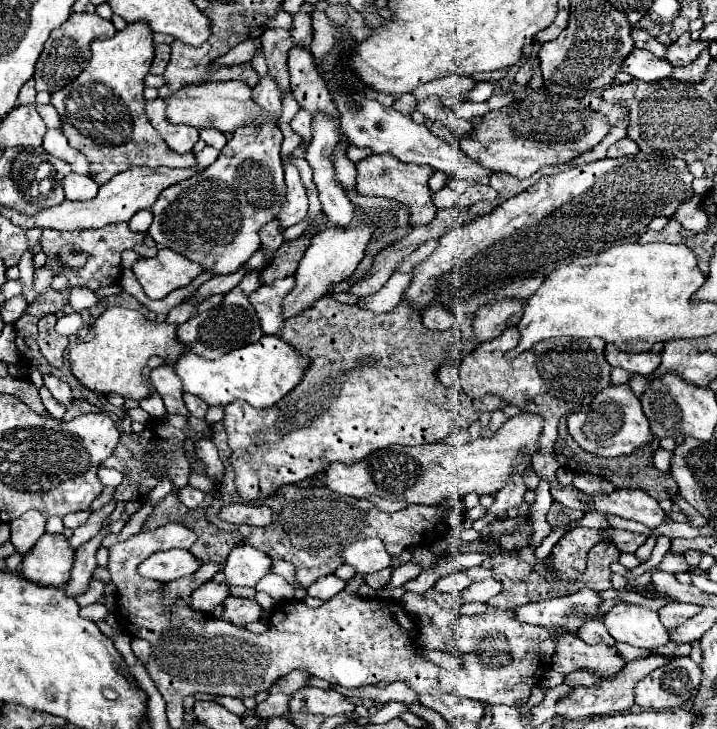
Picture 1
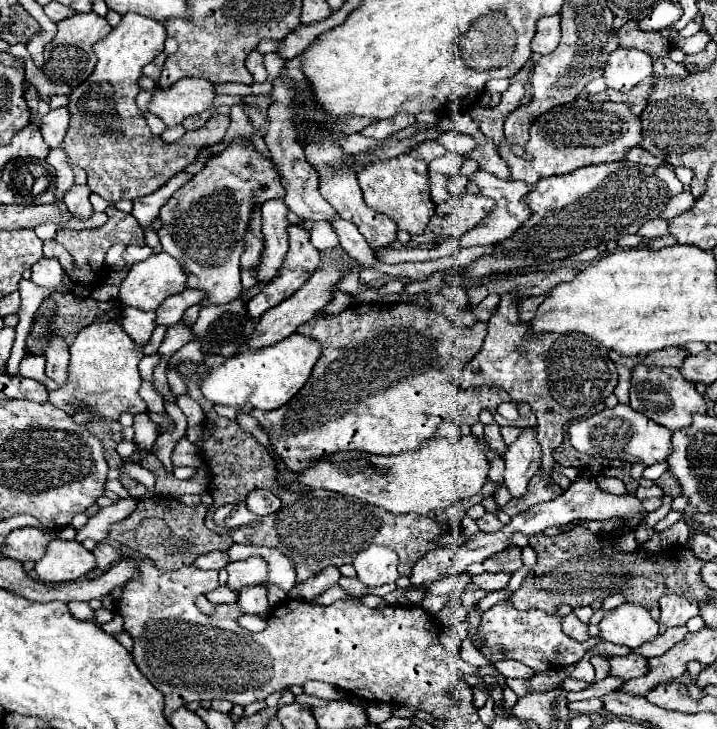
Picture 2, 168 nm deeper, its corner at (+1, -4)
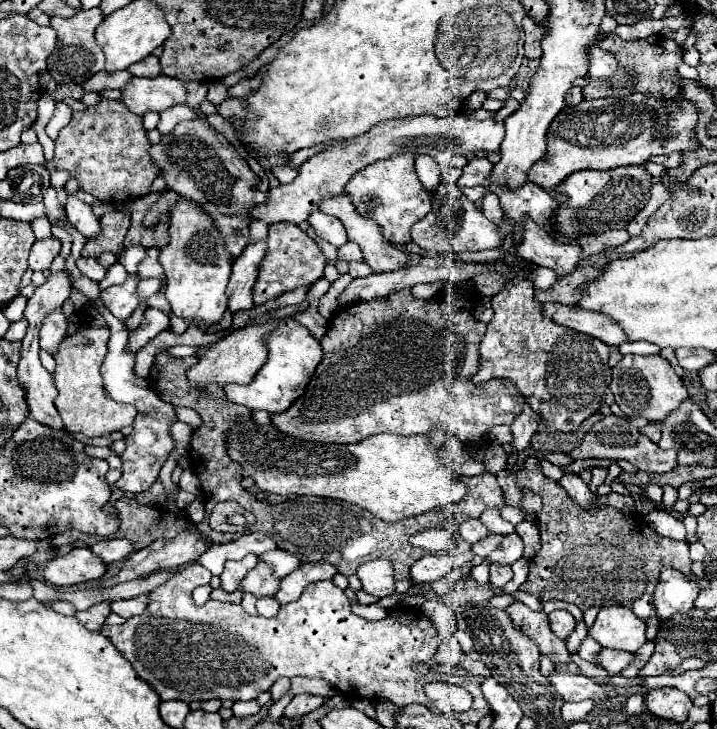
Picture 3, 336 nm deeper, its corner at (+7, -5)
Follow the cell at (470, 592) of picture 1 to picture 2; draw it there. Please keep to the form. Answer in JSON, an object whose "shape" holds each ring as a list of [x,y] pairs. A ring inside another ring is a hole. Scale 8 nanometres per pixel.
{"shape":[[[481,573],[473,577],[473,583],[485,591],[497,591],[507,587],[509,579],[511,579],[511,573]]]}

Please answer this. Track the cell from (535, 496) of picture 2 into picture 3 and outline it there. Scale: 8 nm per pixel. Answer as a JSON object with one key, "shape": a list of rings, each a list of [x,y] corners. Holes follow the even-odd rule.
{"shape":[[[527,458],[519,472],[501,470],[497,474],[497,482],[503,488],[509,506],[521,508],[521,488],[531,490],[543,500],[543,510],[535,514],[533,520],[541,534],[541,550],[535,554],[535,558],[531,558],[527,582],[521,586],[523,592],[537,596],[541,602],[565,600],[577,604],[583,612],[593,604],[623,604],[631,608],[637,598],[651,598],[663,566],[673,566],[675,570],[689,574],[693,582],[701,584],[701,578],[691,572],[693,562],[689,558],[687,542],[663,538],[651,530],[641,516],[625,518],[613,506],[599,506],[591,510],[575,506],[559,482],[543,476],[537,458]],[[589,548],[597,548],[597,554],[591,560]],[[571,574],[581,574],[587,578],[571,578]]]}

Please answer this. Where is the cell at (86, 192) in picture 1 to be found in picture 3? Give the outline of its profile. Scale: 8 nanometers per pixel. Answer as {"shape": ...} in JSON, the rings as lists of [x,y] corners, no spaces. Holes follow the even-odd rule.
{"shape":[[[75,194],[67,196],[65,202],[65,212],[69,222],[85,236],[85,238],[95,238],[99,234],[99,218],[91,212],[91,206],[81,202]]]}

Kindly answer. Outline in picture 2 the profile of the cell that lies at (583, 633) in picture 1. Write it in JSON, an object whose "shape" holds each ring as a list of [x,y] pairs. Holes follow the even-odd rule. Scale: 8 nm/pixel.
{"shape":[[[569,613],[567,617],[563,617],[561,627],[563,627],[563,633],[565,633],[567,637],[575,639],[575,641],[587,641],[587,639],[589,639],[587,625],[581,623],[581,621],[575,617],[575,613]]]}

